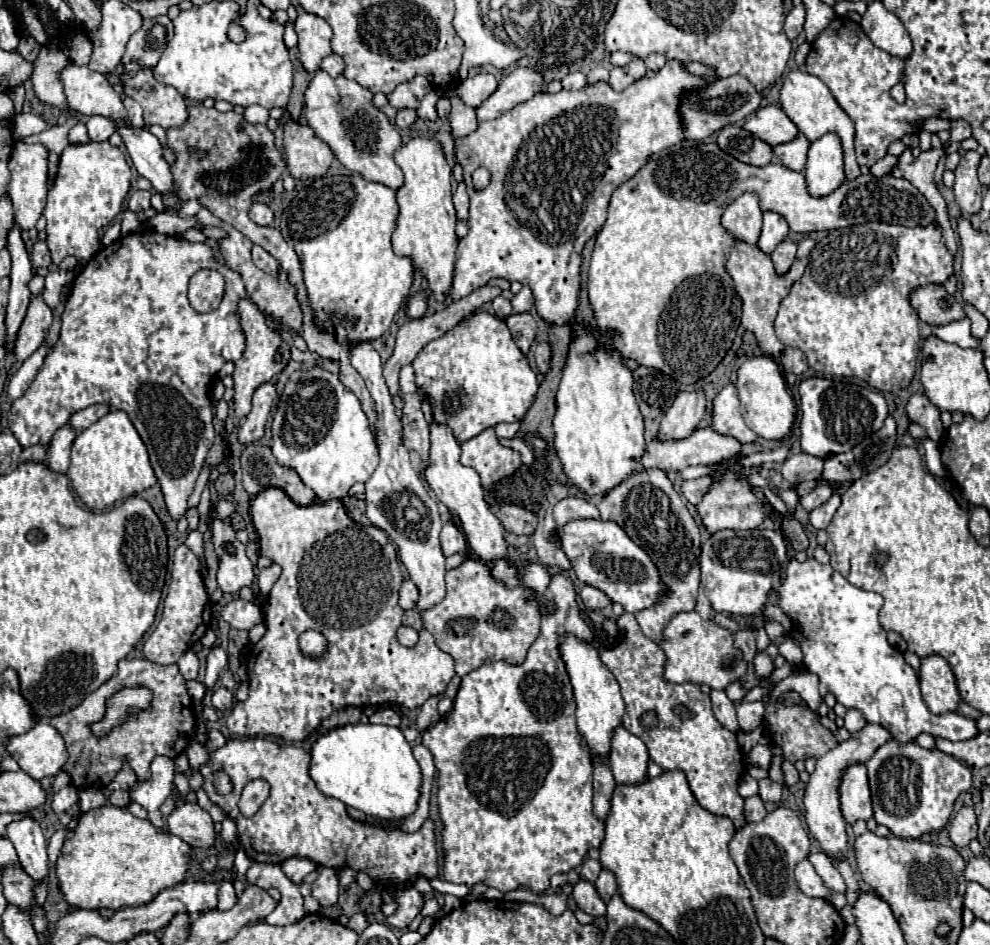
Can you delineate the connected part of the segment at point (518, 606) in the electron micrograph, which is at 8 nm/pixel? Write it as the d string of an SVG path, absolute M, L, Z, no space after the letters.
M466 559L460 567L446 573L446 591L446 597L438 605L420 615L424 629L432 633L436 645L454 657L460 677L478 669L482 663L522 663L526 659L540 631L540 609L538 601L532 599L532 589L524 585L508 589L492 577L490 565L478 559Z

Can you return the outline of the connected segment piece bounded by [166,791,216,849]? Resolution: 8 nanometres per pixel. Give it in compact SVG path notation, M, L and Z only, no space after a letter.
M190 791L186 797L186 803L176 807L168 815L168 829L190 843L194 849L210 849L216 841L216 831L210 815L202 811L196 803L196 793Z

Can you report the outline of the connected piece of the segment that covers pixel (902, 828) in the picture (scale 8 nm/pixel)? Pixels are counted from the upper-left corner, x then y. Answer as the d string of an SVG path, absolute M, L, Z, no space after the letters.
M890 739L866 761L866 769L868 769L872 799L874 799L874 819L880 825L886 825L894 835L906 837L906 839L918 839L924 833L932 833L932 831L938 833L948 823L956 797L962 791L968 791L972 787L972 775L964 763L960 763L952 755L946 755L938 749L934 749L934 751L922 749L914 741L902 745L894 739Z

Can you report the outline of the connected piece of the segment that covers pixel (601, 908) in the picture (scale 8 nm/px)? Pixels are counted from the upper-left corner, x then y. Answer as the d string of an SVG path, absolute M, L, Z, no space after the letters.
M578 881L574 885L574 891L572 891L572 897L576 901L576 905L588 913L590 917L600 917L606 913L606 903L598 897L596 893L596 887L592 883L586 883L586 881Z

